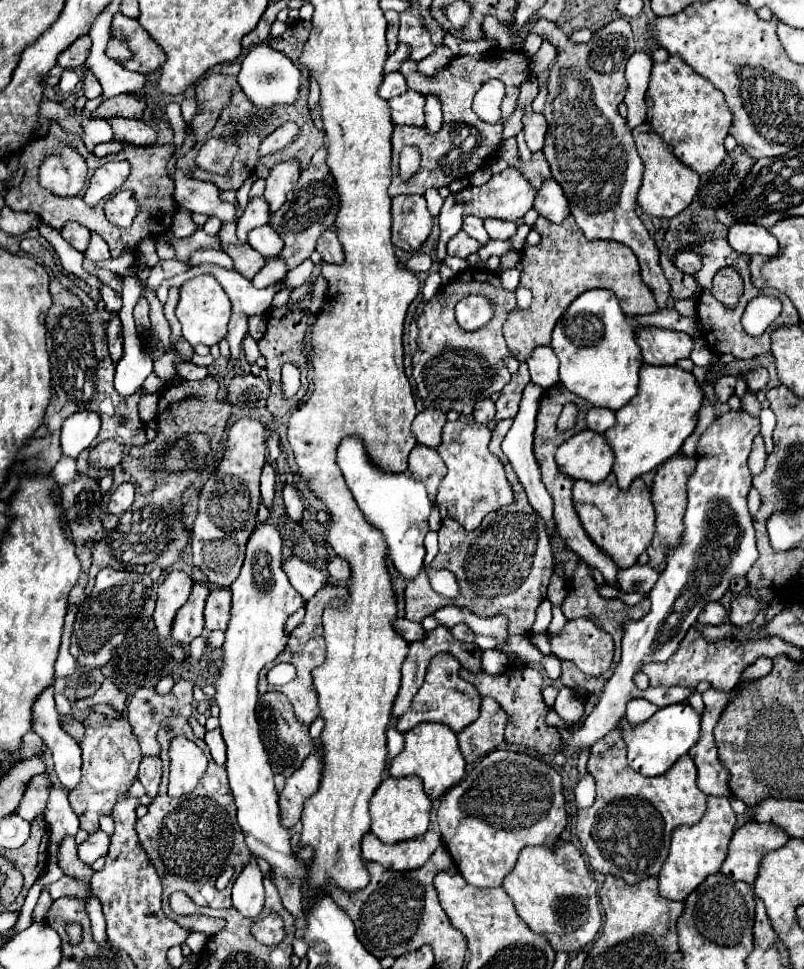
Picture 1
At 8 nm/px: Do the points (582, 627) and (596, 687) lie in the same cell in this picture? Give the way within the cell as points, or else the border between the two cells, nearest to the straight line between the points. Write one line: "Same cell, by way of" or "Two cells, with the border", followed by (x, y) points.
Two cells, with the border (562, 662), (572, 661), (576, 665), (576, 668), (580, 669), (580, 672), (585, 673), (585, 675), (588, 675), (589, 677), (595, 678), (602, 676)

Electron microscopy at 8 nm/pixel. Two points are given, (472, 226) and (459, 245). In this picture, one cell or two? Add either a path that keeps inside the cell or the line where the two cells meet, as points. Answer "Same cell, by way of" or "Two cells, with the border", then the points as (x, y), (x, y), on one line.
Two cells, with the border (462, 230), (465, 233), (467, 233), (469, 237), (476, 239), (480, 243), (480, 246)

